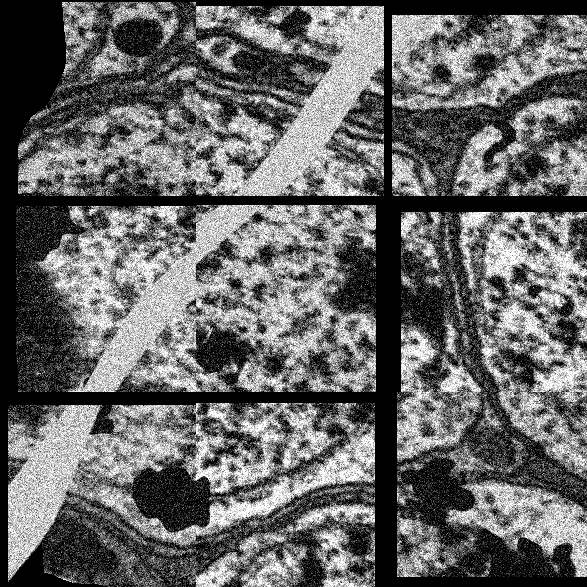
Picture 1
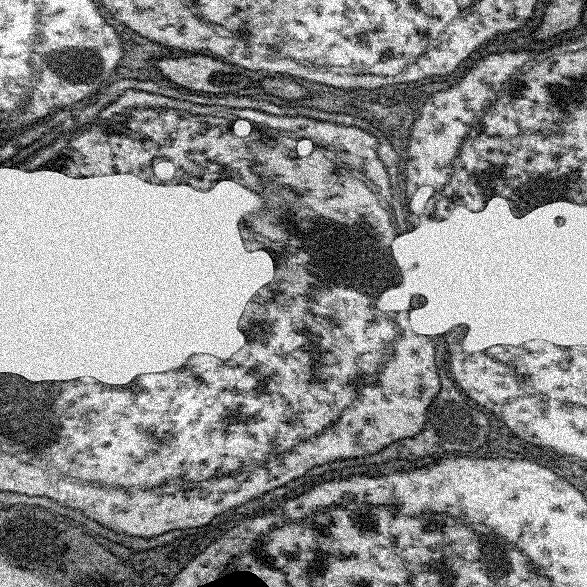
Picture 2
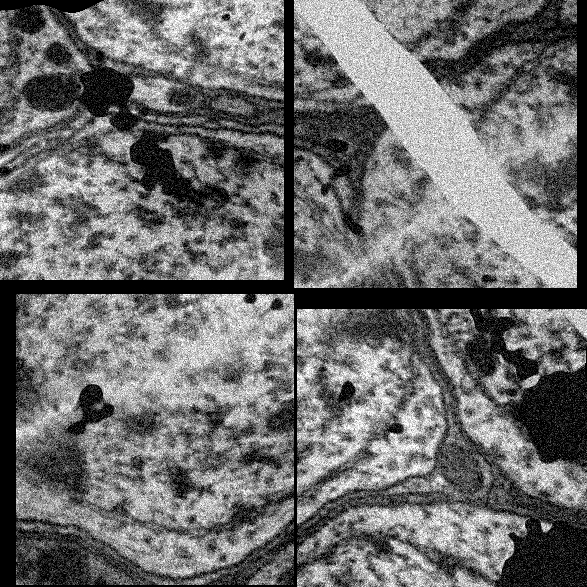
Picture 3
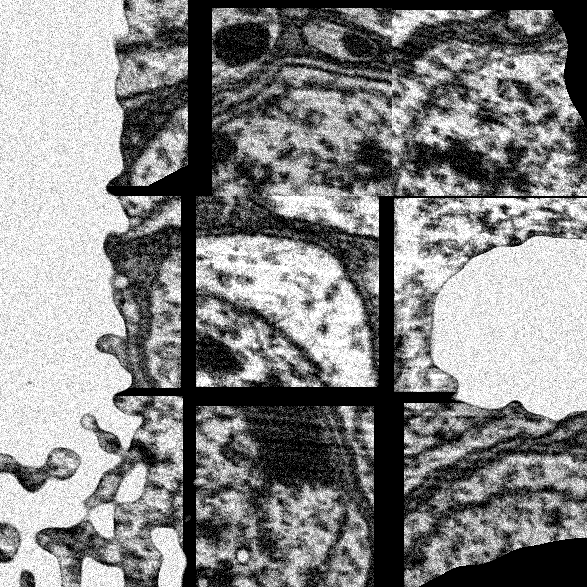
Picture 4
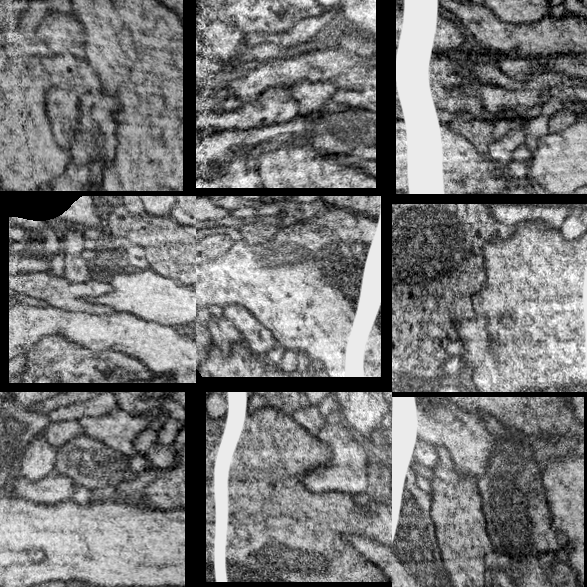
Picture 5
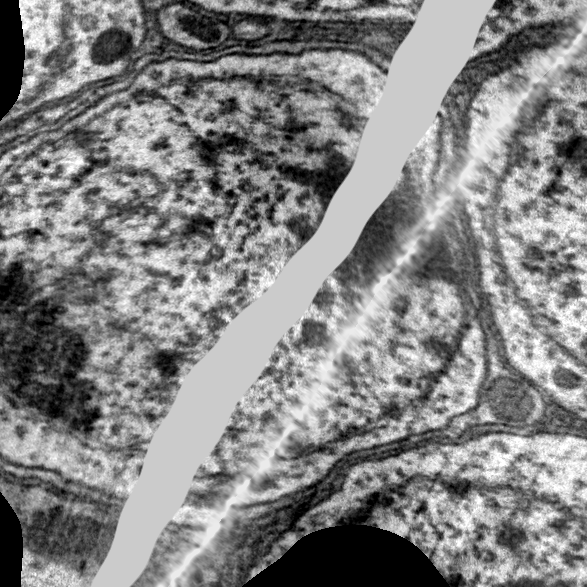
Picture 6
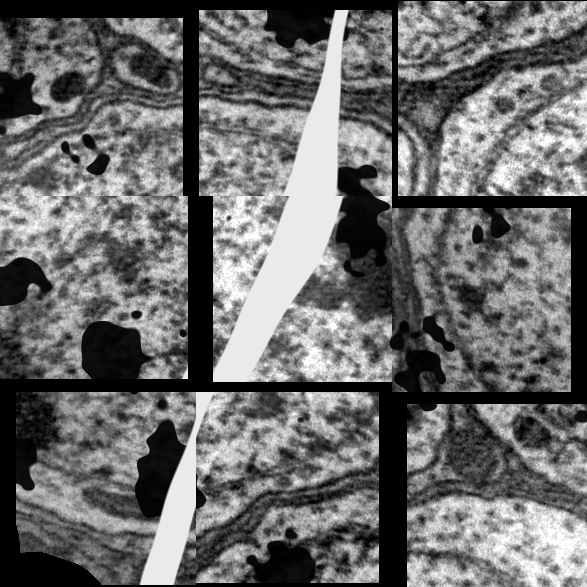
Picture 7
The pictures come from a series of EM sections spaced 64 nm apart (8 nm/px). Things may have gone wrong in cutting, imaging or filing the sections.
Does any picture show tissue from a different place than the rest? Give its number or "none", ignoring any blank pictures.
5

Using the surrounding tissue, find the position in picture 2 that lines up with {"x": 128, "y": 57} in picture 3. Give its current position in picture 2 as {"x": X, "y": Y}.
{"x": 162, "y": 31}

